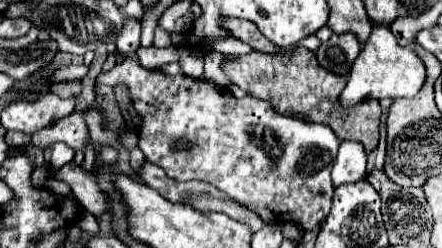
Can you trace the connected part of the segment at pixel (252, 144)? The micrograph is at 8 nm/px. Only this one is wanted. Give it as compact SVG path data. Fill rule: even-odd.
M128 16L126 20L128 24L124 24L124 32L115 40L116 48L126 54L126 60L114 66L110 72L98 74L98 80L108 86L128 84L134 108L144 118L138 130L138 146L144 152L146 160L160 166L176 182L208 180L208 184L216 184L216 188L220 188L234 200L240 200L240 204L248 204L248 208L258 212L264 220L292 220L306 232L324 222L330 212L334 194L330 172L340 146L334 130L326 124L278 114L268 100L260 100L254 96L236 98L228 88L216 86L208 80L194 80L190 76L170 76L160 70L146 70L136 56L136 50L140 48L142 28L136 20ZM180 138L188 138L194 146L190 150L174 150L174 144Z

